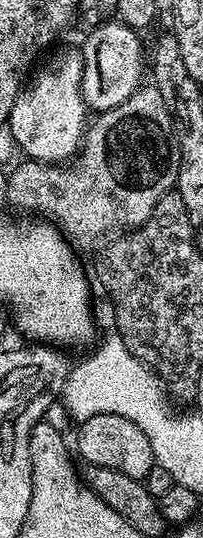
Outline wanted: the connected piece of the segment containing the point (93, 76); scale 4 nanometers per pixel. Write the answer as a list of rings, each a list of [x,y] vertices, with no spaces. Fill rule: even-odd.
[[[114,18],[108,24],[101,24],[98,28],[92,29],[88,33],[85,44],[80,45],[82,56],[85,58],[85,73],[81,79],[81,97],[85,100],[86,109],[100,114],[127,102],[131,94],[135,94],[137,89],[142,87],[141,71],[147,68],[147,52],[141,49],[141,40],[138,29],[122,24],[120,20]]]

